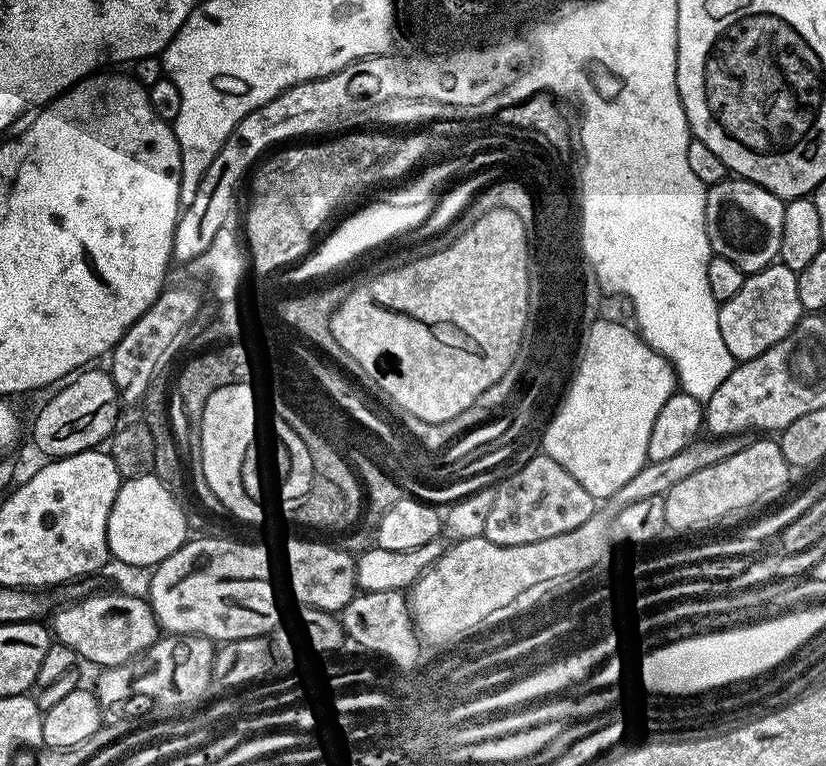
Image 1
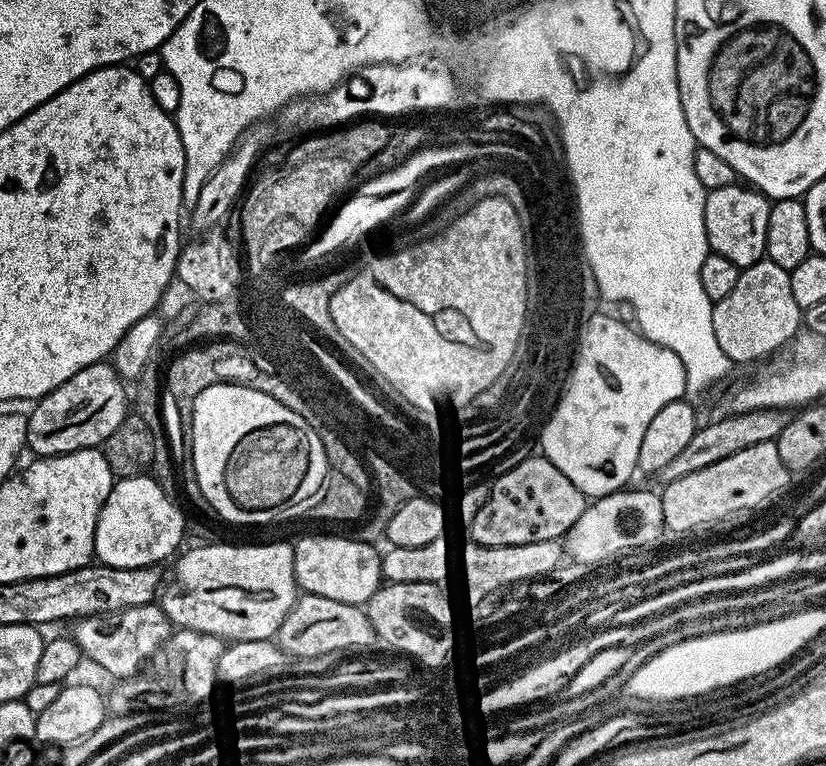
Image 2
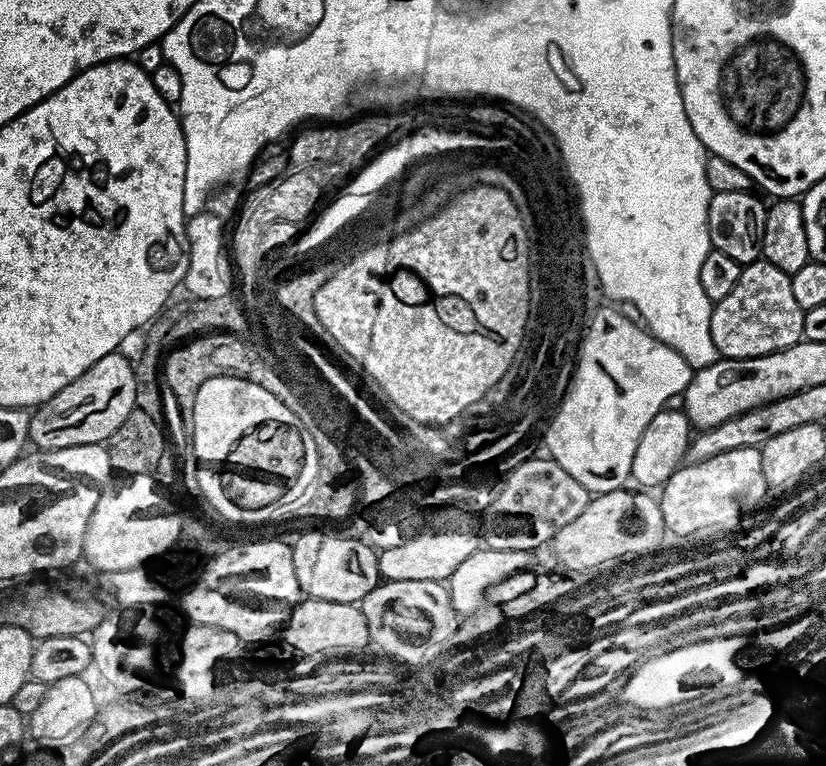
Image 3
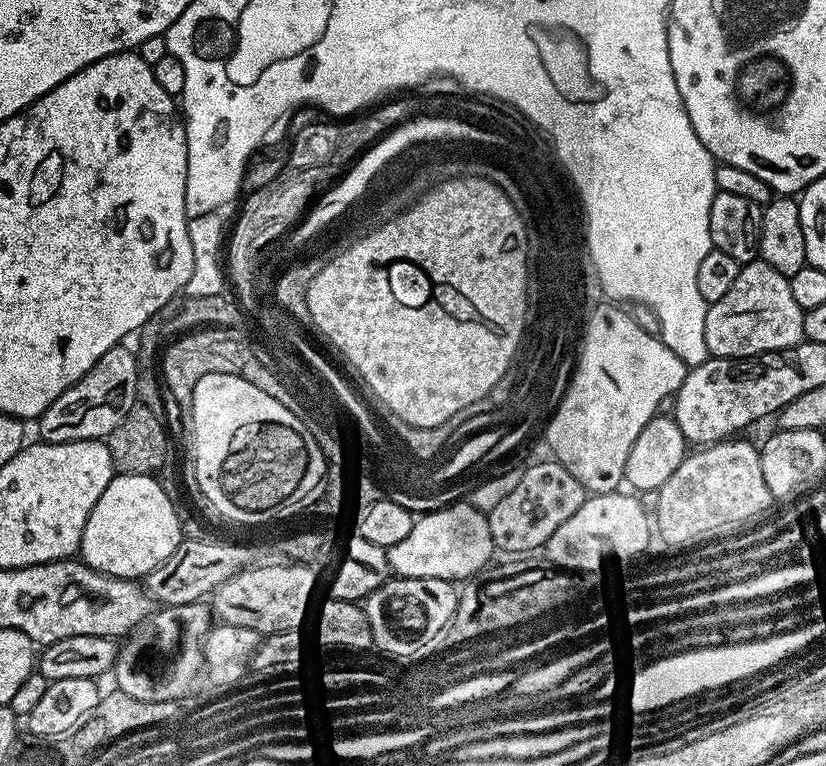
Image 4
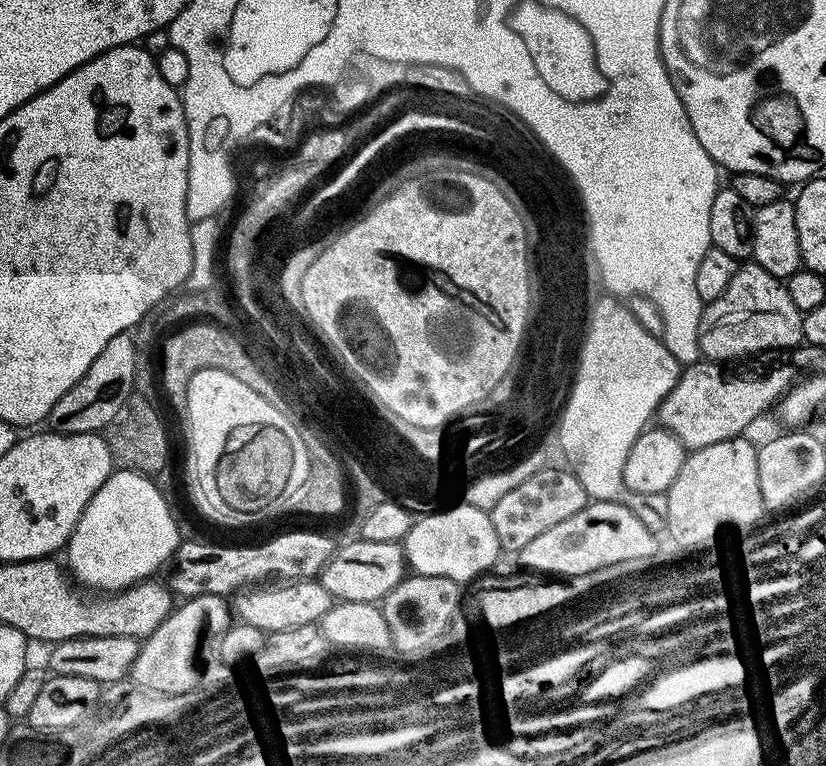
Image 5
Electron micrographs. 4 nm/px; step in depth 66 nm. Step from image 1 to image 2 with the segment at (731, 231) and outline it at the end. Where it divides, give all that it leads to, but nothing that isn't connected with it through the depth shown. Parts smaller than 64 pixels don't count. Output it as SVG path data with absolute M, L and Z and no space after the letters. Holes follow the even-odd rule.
M734 183L722 186L722 190L708 192L704 197L704 225L709 249L722 254L722 258L730 258L730 262L737 264L741 270L765 259L771 210L769 197L751 186Z

